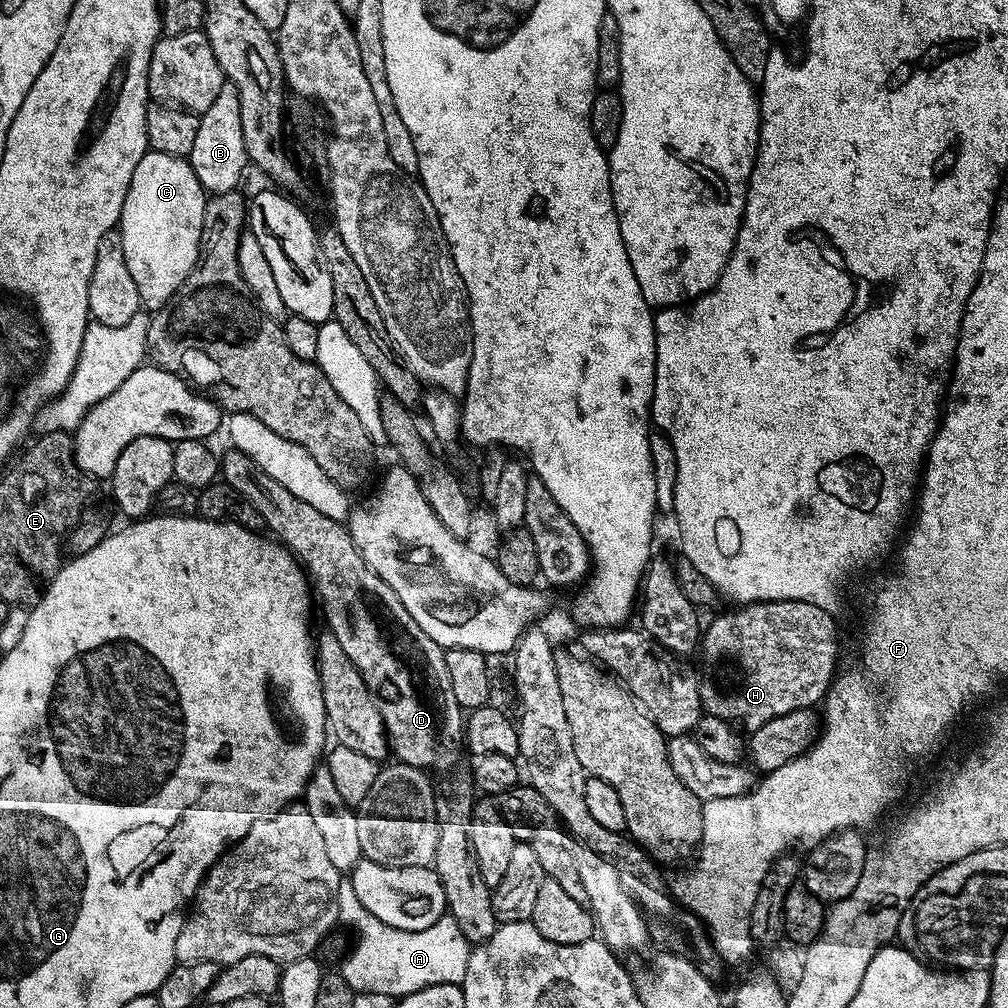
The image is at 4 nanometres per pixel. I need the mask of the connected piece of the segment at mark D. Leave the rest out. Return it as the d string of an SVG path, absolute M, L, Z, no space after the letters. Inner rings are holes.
M228 450L228 453L223 453L222 480L223 483L234 486L234 490L238 490L238 494L242 494L247 500L254 502L258 514L262 514L265 529L267 529L275 539L279 540L285 548L292 551L292 555L300 561L305 573L310 577L310 584L314 589L315 595L318 597L319 607L320 604L324 607L324 616L328 619L328 624L326 624L327 631L332 632L335 638L338 638L339 645L342 646L346 652L347 658L350 658L350 662L358 668L358 673L360 673L365 680L365 684L369 688L378 710L381 712L384 727L387 730L391 755L395 757L399 763L409 764L415 768L433 770L432 768L450 767L451 764L459 758L460 748L462 752L466 712L465 709L461 708L458 698L454 698L454 690L450 686L450 673L446 671L446 658L444 657L445 649L440 648L438 642L434 642L434 638L430 638L430 634L426 634L426 630L422 630L422 626L418 626L418 622L414 622L414 618L410 618L410 610L406 610L406 606L402 606L402 602L398 602L398 594L394 594L394 590L390 590L390 586L386 586L386 582L382 582L382 578L378 574L374 574L374 570L370 570L370 566L362 558L360 551L354 546L352 535L350 535L347 527L345 527L341 521L335 520L334 518L326 518L326 514L322 514L322 510L314 510L314 506L310 506L310 502L302 502L302 498L290 494L290 490L286 490L286 486L282 486L282 482L274 482L274 478L270 478L270 474L266 474L261 470L261 468L252 461L251 456L247 456L241 452Z

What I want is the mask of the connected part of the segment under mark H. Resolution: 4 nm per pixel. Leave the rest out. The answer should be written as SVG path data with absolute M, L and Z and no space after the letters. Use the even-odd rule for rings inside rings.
M761 600L759 604L745 604L735 610L737 612L722 613L709 628L707 625L698 645L700 701L705 713L722 718L733 728L750 734L758 730L758 726L766 726L770 718L819 705L838 672L836 659L840 656L840 636L836 633L837 617L822 610L822 606L797 600Z

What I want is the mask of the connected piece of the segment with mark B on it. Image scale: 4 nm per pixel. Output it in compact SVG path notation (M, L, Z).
M224 83L222 90L218 90L218 98L214 98L214 103L206 106L199 117L198 135L186 159L205 193L235 192L241 187L239 184L244 176L244 167L250 164L246 138L242 138L242 106L238 102L238 90L234 85Z

